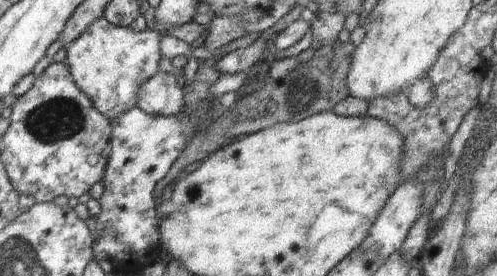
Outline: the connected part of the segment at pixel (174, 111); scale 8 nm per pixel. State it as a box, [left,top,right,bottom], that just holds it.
[136,71,186,116]

